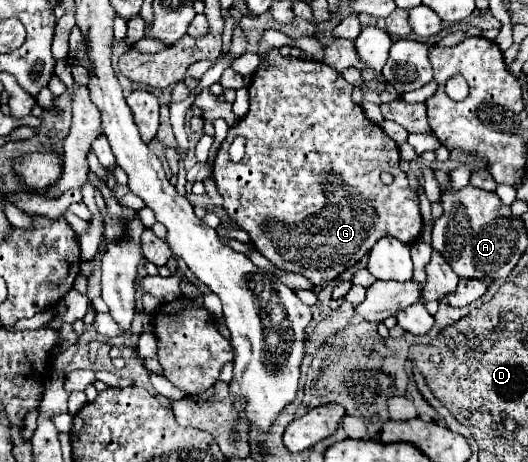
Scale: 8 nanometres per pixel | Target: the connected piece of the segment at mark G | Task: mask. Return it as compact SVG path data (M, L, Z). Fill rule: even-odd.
M272 48L254 72L248 92L250 110L228 130L216 154L212 178L224 198L224 210L250 234L252 244L264 258L286 272L302 274L314 286L326 286L370 252L382 236L396 236L406 244L420 236L422 216L418 196L410 190L406 174L398 168L398 146L352 102L352 86L340 72L324 62L282 56L278 48ZM238 134L246 136L246 154L240 162L232 162L228 148ZM382 172L390 172L394 182L384 184L380 180Z

